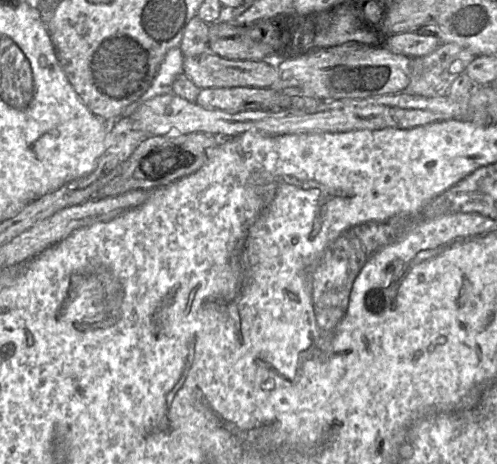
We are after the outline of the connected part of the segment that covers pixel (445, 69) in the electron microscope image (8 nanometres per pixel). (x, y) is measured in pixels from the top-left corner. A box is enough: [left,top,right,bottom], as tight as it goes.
[404,43,475,97]

